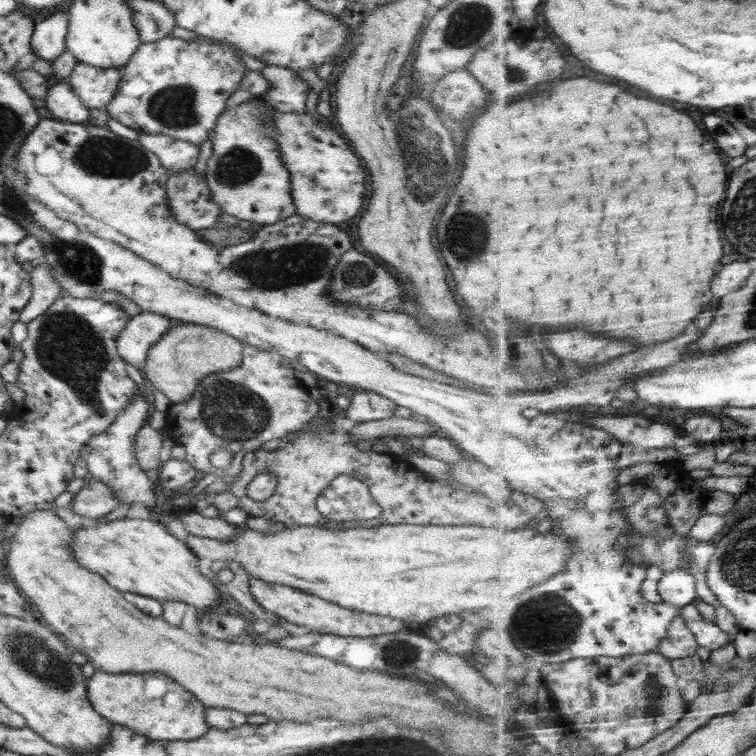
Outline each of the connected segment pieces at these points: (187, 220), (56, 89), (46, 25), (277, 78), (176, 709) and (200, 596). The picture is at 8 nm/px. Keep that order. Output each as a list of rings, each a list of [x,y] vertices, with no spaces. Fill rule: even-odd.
[[[194,169],[169,175],[166,189],[171,214],[179,224],[195,230],[210,228],[223,214],[213,200],[206,175],[198,176]]]
[[[67,80],[60,81],[49,88],[45,102],[46,107],[56,119],[74,123],[90,123],[90,108],[84,105]]]
[[[58,9],[42,21],[36,21],[31,36],[31,47],[38,57],[54,62],[54,59],[64,52],[68,18],[66,11]]]
[[[266,65],[260,73],[270,81],[270,88],[262,94],[276,110],[286,114],[304,114],[310,86],[296,71]]]
[[[96,670],[87,680],[87,696],[90,705],[102,718],[113,725],[124,726],[134,733],[154,741],[190,741],[201,738],[208,730],[205,707],[180,684],[164,673],[148,673],[148,678],[162,678],[166,692],[158,698],[146,696],[144,673],[104,674]]]
[[[100,517],[99,519],[94,519],[91,521],[86,521],[83,527],[78,528],[74,531],[74,537],[72,537],[72,541],[70,541],[70,548],[72,548],[72,554],[74,554],[74,560],[82,566],[82,568],[86,568],[86,570],[90,570],[90,572],[94,572],[94,574],[99,574],[110,586],[118,589],[121,592],[131,592],[136,594],[141,594],[143,597],[152,597],[153,599],[158,599],[161,603],[164,601],[180,601],[186,604],[192,604],[195,606],[198,613],[202,612],[210,612],[209,610],[212,607],[219,606],[223,600],[220,596],[219,588],[216,588],[216,584],[214,581],[218,583],[215,579],[210,579],[204,575],[199,566],[198,566],[198,557],[191,550],[190,547],[187,546],[186,542],[180,541],[177,537],[174,537],[172,533],[166,530],[164,525],[158,523],[157,521],[152,521],[152,519],[138,519],[138,518],[118,518],[117,520],[105,520],[104,517]]]

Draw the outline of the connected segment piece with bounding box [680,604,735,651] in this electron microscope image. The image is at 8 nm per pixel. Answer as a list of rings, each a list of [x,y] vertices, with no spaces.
[[[694,604],[686,605],[680,609],[680,613],[686,622],[689,623],[690,628],[695,632],[698,638],[698,642],[701,646],[704,646],[711,651],[722,648],[728,642],[735,642],[734,639],[730,638],[730,634],[718,623],[712,622],[701,613],[698,605]]]

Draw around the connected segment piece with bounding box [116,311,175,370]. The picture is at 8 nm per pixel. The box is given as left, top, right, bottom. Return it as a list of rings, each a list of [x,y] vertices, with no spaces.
[[[140,312],[130,318],[116,342],[118,353],[124,362],[142,369],[148,350],[154,346],[164,332],[174,326],[174,322],[158,314]]]

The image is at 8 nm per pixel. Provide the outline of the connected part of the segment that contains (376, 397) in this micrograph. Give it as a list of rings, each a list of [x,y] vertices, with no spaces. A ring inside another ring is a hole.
[[[357,390],[350,406],[342,414],[354,422],[382,420],[394,416],[396,412],[394,401],[370,390]]]

